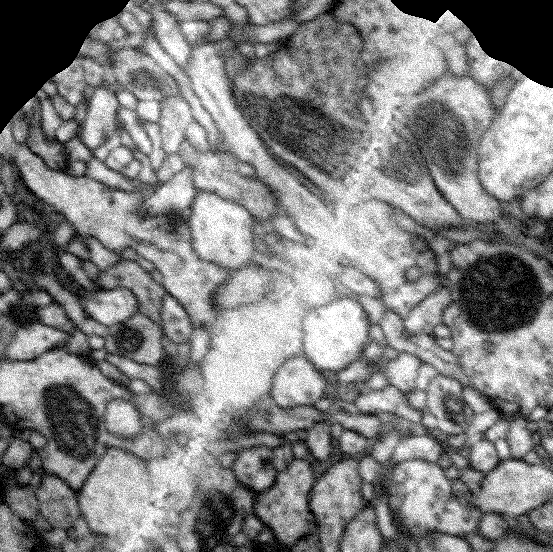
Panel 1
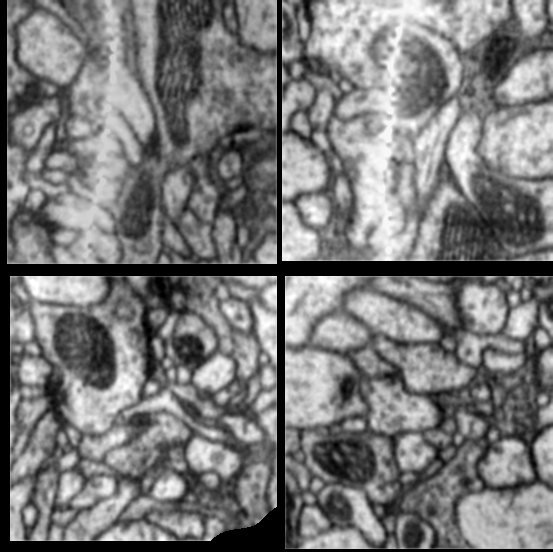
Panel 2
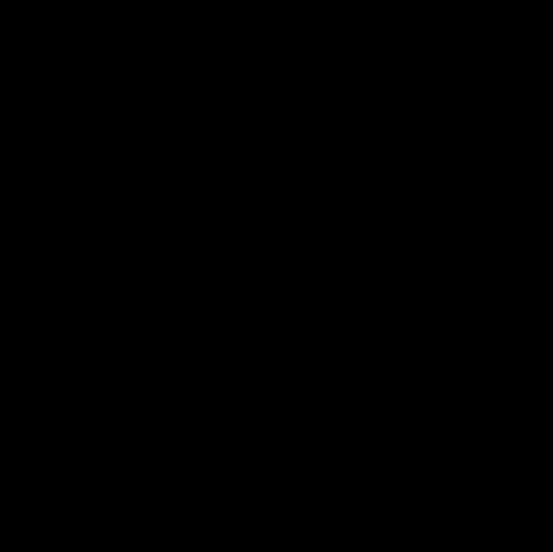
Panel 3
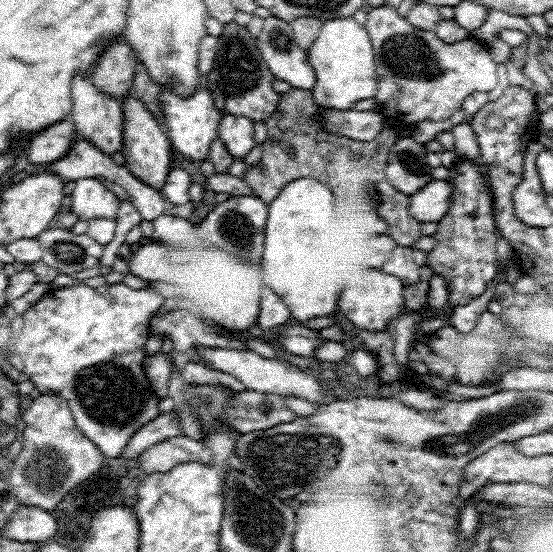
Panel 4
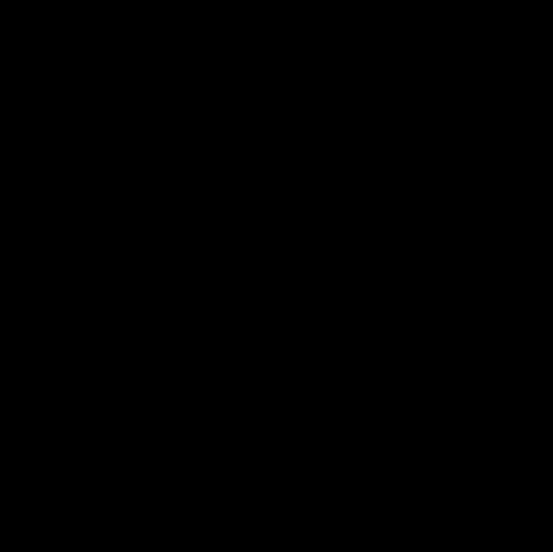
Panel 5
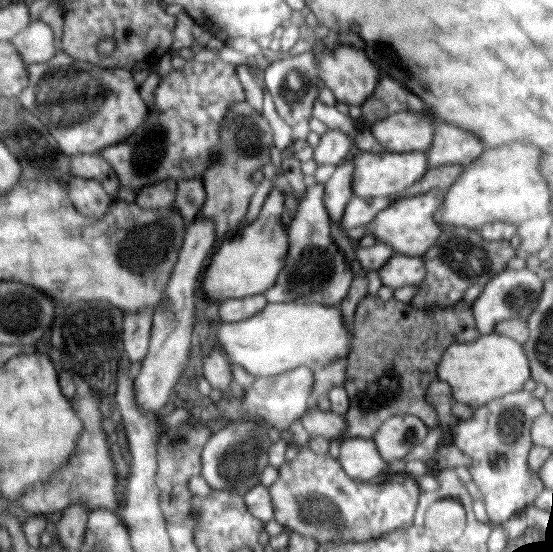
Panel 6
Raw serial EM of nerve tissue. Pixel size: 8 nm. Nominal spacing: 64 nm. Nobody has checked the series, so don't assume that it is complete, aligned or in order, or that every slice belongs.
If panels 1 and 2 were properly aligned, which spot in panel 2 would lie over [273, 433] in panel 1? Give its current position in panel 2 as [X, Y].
[447, 457]

